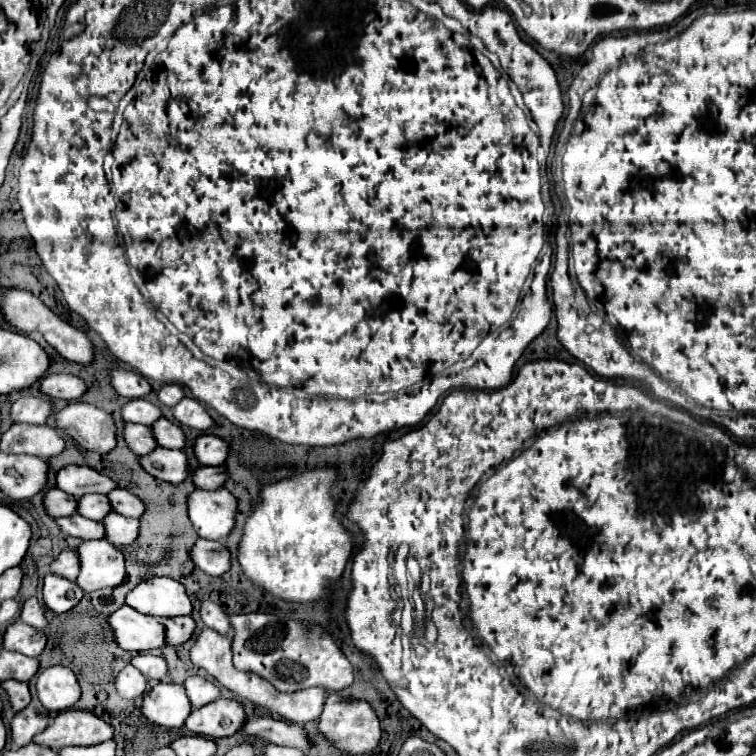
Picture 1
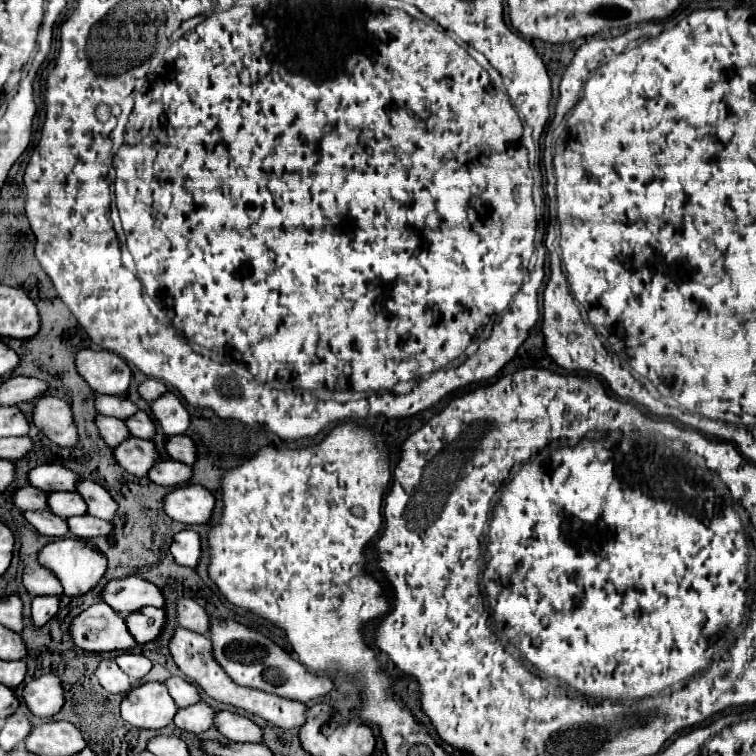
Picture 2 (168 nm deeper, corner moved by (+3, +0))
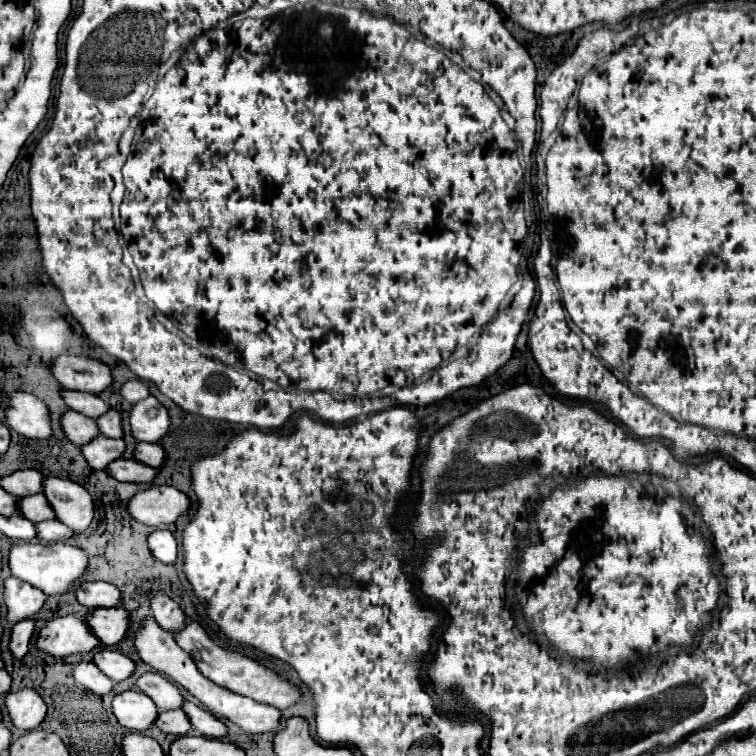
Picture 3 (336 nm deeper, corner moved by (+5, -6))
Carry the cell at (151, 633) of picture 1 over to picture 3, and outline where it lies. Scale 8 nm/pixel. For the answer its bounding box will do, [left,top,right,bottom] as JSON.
[36,615,104,657]

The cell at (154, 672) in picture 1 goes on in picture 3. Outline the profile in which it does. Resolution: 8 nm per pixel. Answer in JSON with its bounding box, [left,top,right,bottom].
[94,647,136,683]

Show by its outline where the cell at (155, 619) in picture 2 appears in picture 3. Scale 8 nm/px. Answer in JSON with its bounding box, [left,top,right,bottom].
[86,607,130,645]

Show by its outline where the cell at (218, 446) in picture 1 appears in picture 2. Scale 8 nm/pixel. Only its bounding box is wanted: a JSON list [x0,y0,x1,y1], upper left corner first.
[166,435,196,465]

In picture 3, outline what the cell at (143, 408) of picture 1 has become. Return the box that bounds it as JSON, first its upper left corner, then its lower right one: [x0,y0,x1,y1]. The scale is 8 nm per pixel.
[62,389,112,419]

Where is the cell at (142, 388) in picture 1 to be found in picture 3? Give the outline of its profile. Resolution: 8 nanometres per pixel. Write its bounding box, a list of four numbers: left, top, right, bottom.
[52,355,114,395]

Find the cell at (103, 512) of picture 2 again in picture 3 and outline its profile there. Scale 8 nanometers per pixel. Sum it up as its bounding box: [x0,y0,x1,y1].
[44,477,94,531]

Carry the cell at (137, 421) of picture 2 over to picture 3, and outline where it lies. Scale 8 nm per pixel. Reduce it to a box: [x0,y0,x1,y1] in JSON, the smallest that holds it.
[98,411,124,439]

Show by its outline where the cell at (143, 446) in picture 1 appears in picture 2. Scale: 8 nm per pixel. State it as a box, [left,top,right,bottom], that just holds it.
[94,415,130,447]

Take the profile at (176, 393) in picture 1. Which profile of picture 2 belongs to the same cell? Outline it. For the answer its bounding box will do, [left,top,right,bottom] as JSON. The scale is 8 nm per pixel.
[138,379,166,403]

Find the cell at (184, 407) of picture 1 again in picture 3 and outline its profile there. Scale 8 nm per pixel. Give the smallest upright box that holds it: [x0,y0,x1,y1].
[130,395,170,443]

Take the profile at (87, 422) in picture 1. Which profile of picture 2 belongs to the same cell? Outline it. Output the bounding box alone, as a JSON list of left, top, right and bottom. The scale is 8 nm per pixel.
[32,397,78,447]

